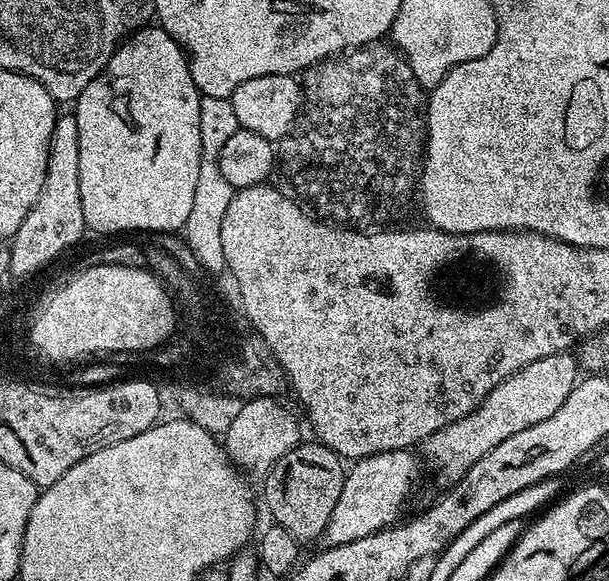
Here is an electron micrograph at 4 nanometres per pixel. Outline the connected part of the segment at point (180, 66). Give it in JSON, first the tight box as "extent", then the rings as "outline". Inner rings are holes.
{"extent":[74,27,202,234],"outline":[[[145,27],[135,30],[118,48],[114,51],[114,55],[106,63],[104,70],[94,79],[90,79],[90,83],[86,83],[84,90],[77,95],[74,102],[74,116],[78,123],[78,183],[82,191],[82,215],[84,216],[85,226],[89,230],[97,229],[100,233],[120,233],[123,229],[148,229],[149,234],[154,233],[175,233],[183,230],[186,219],[190,219],[190,206],[194,203],[194,187],[198,187],[198,167],[202,159],[202,131],[198,127],[198,119],[200,118],[200,99],[202,94],[198,91],[198,87],[194,83],[191,71],[188,70],[188,54],[180,48],[180,45],[171,35],[159,27]]]}

